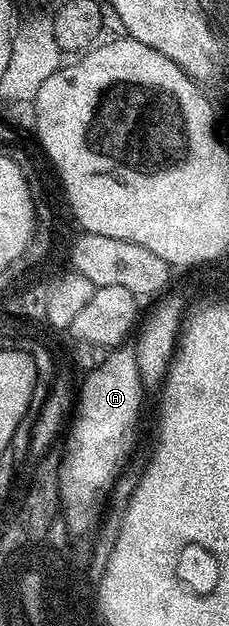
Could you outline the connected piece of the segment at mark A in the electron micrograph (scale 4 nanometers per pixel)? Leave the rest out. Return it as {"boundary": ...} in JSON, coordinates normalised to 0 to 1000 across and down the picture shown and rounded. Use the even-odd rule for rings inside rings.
{"boundary":[[[559,550],[476,558],[463,575],[445,577],[428,588],[362,599],[341,617],[341,634],[323,642],[332,669],[310,669],[279,708],[279,728],[262,741],[258,813],[314,856],[406,851],[441,826],[437,807],[450,805],[472,781],[502,773],[507,762],[520,760],[524,749],[537,748],[541,736],[555,735],[559,724],[594,706],[594,679],[611,674],[611,647],[629,642],[629,628],[638,628],[638,618],[611,604],[594,562]]]}

